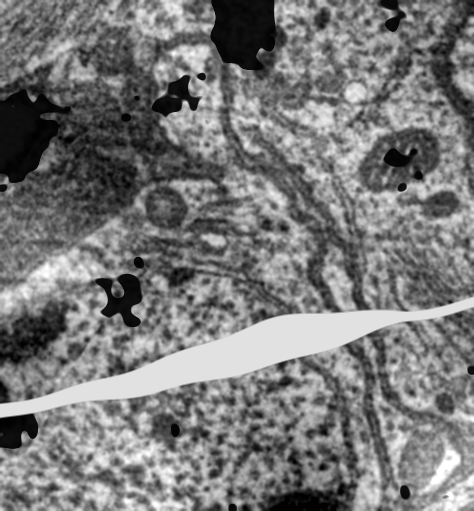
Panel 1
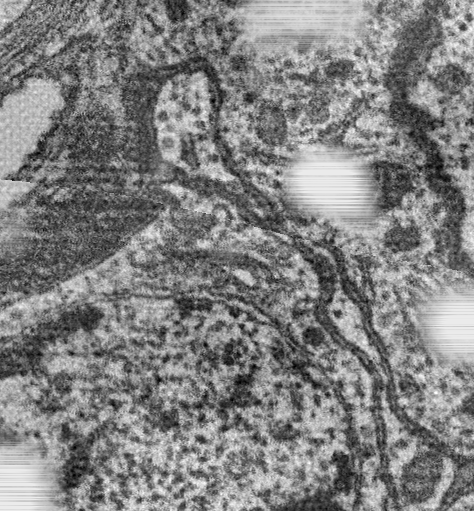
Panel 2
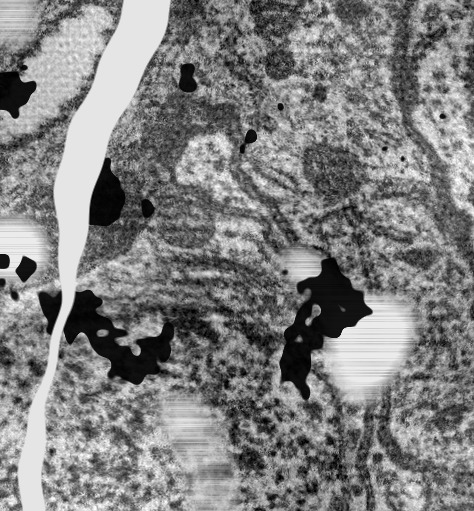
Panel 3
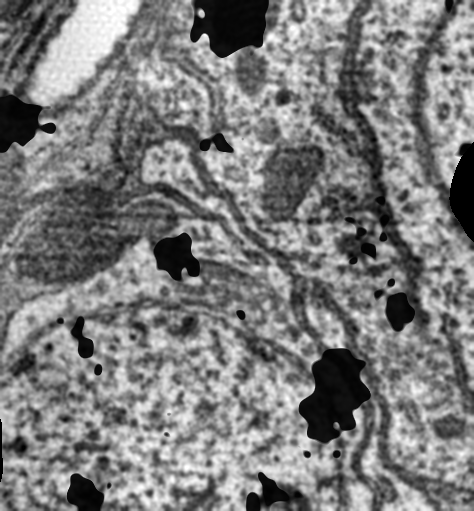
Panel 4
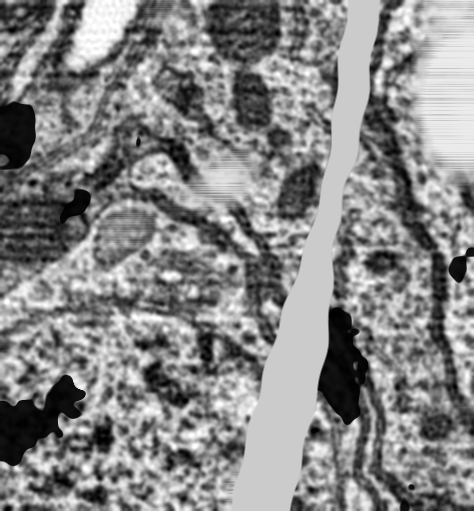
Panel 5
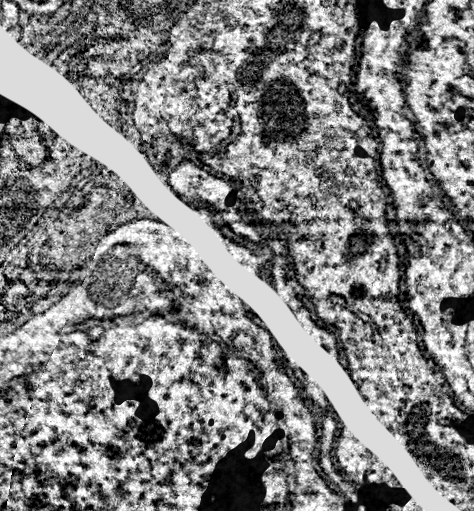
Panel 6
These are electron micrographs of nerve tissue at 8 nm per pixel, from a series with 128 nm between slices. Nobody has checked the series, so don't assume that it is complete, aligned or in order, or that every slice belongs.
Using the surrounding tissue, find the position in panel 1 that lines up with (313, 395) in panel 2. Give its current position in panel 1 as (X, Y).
(308, 396)

